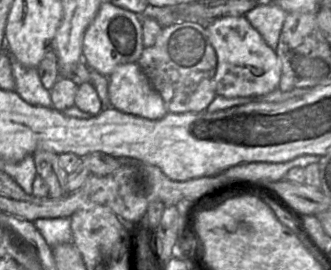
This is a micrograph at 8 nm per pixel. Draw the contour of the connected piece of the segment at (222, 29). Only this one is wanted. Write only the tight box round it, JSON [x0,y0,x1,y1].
[205,16,281,98]

